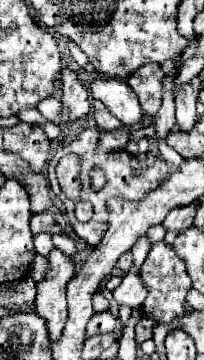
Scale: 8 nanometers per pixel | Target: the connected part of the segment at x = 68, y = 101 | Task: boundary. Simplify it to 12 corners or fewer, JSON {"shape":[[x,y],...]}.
{"shape":[[68,67],[62,71],[62,113],[56,125],[90,113],[86,87]]}

